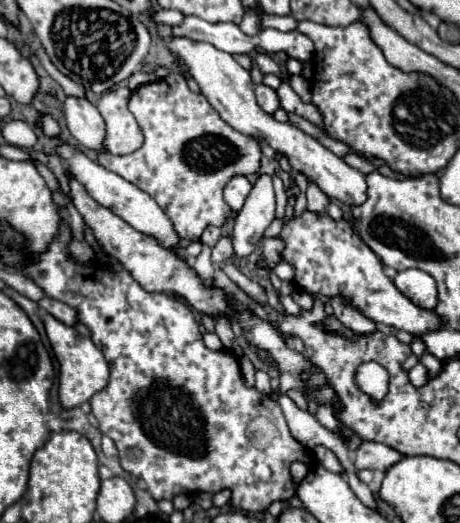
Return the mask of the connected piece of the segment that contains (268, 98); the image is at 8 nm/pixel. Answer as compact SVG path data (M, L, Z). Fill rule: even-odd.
M257 84L257 86L255 86L255 96L257 96L259 106L261 106L265 112L273 114L273 112L279 108L279 98L277 98L277 92L275 92L273 88L269 88L269 86L265 86L265 84Z

